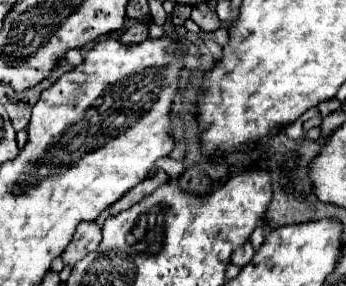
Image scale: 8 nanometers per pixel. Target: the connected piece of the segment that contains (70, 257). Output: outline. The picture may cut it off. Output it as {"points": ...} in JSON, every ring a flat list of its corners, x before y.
{"points":[[95,220,91,222,81,222,77,226,77,232,73,234,73,240,69,242,69,246,65,248,65,252,61,254,63,262,73,266,77,260,81,260,81,256,93,252,101,242,101,232,99,232,99,224]]}

